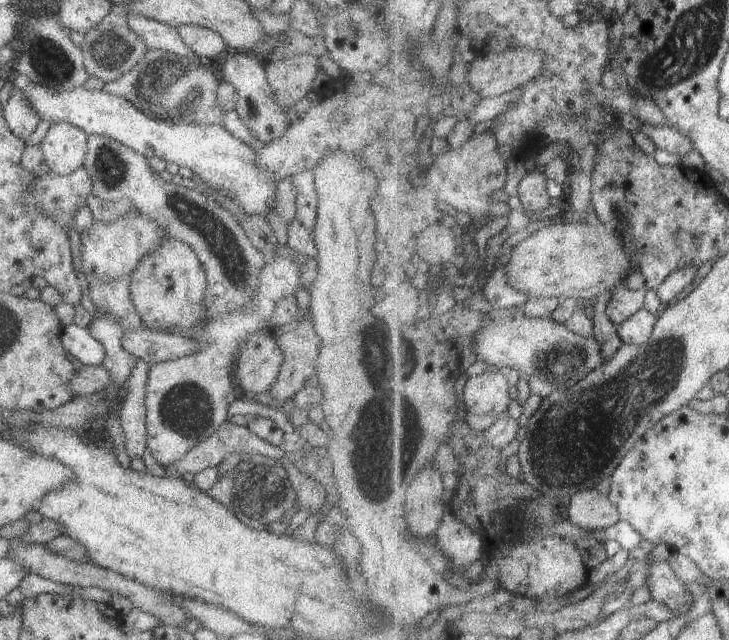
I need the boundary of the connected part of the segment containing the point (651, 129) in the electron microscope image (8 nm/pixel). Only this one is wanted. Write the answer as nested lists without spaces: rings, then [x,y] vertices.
[[[643,124],[643,132],[654,142],[656,148],[668,150],[686,158],[696,149],[690,136],[686,136],[680,129],[672,126],[660,126],[660,124]]]

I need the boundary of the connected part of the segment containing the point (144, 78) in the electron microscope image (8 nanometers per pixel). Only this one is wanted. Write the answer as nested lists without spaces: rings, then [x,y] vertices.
[[[164,50],[148,51],[134,68],[120,78],[104,84],[108,94],[125,98],[134,106],[156,120],[180,120],[186,124],[218,125],[223,127],[226,114],[216,104],[220,81],[208,69],[208,63],[190,62]]]

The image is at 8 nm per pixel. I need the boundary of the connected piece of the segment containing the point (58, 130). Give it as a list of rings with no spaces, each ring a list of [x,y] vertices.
[[[53,123],[40,146],[44,160],[56,176],[72,174],[82,167],[87,154],[87,134],[70,123]]]

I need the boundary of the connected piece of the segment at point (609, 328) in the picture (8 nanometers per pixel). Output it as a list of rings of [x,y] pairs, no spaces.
[[[613,292],[602,294],[595,303],[595,337],[602,344],[604,363],[612,360],[618,354],[625,342],[622,340],[620,327],[607,315],[608,304],[612,300]]]

